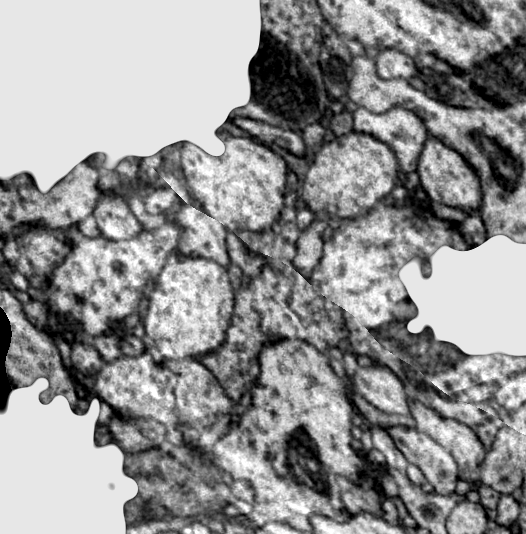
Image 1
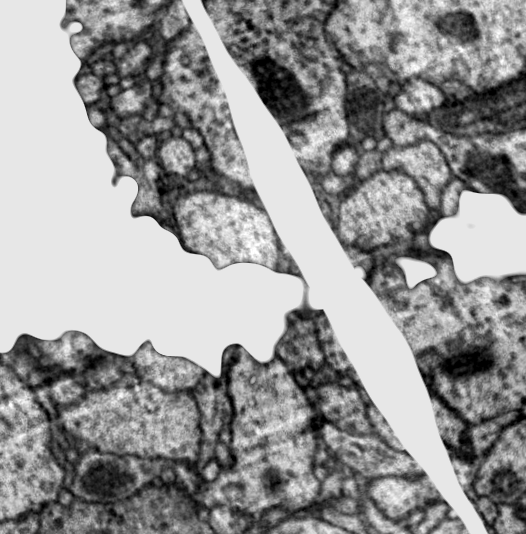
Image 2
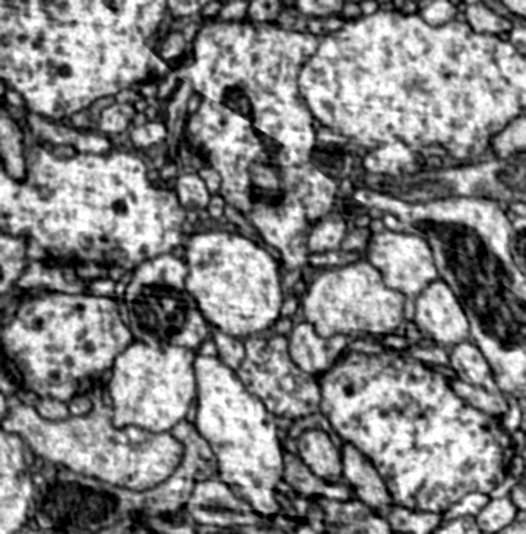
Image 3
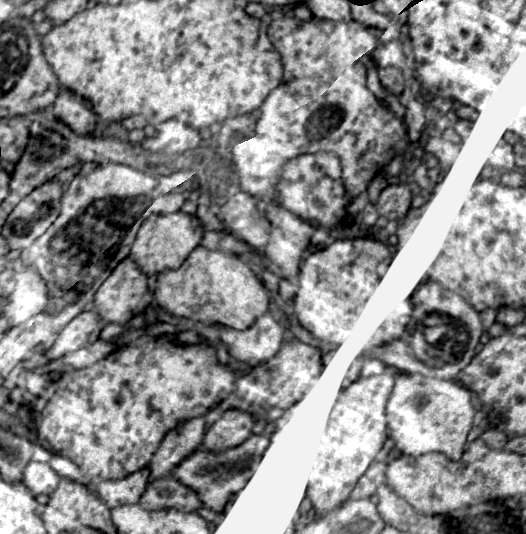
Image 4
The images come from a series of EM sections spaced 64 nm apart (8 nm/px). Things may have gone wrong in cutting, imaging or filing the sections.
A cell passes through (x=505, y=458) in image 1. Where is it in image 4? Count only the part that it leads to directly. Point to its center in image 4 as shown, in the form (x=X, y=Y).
(x=79, y=533)

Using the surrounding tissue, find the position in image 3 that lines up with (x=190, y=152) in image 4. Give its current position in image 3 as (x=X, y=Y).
(x=375, y=174)

